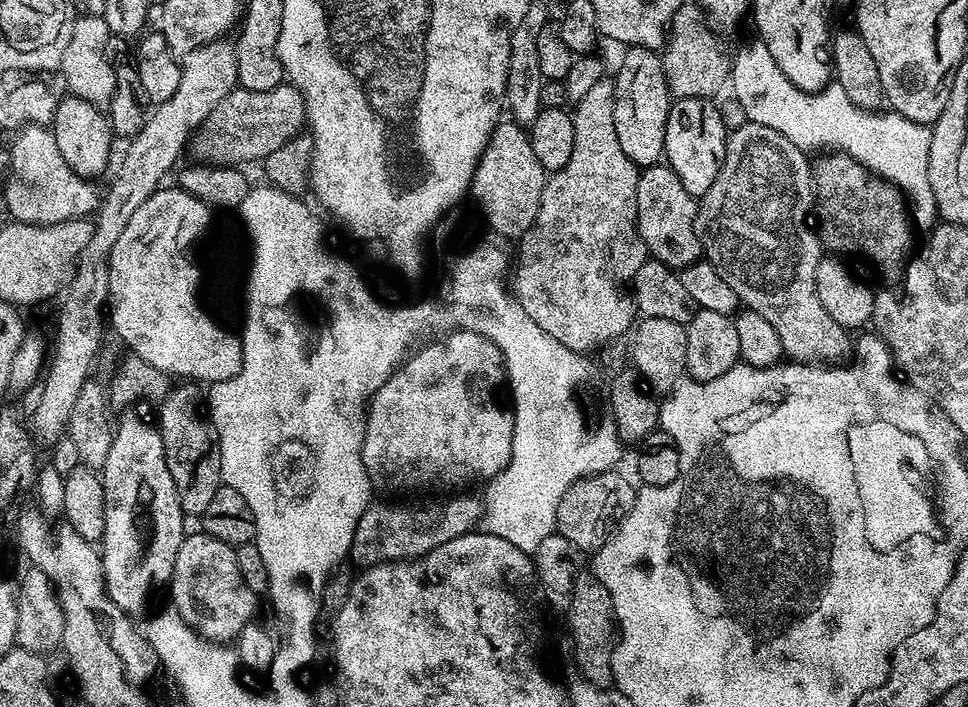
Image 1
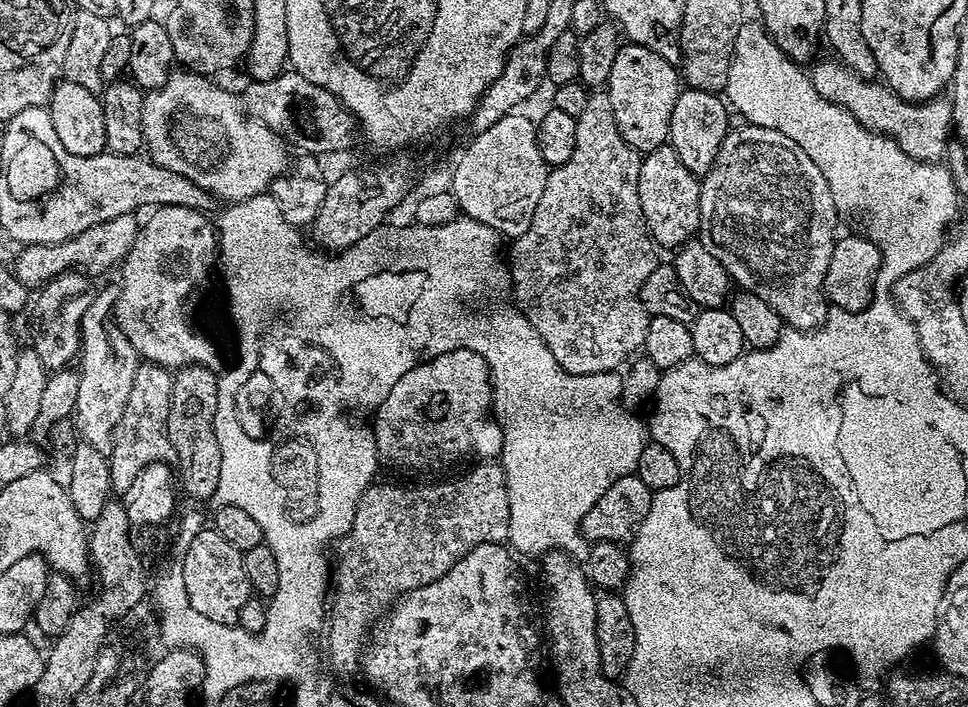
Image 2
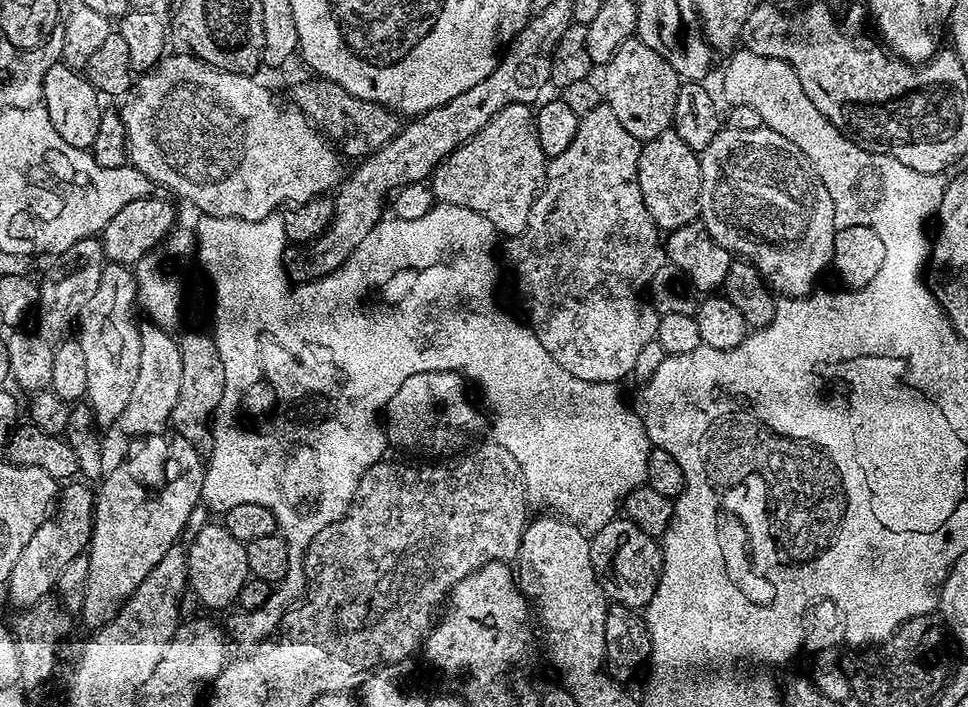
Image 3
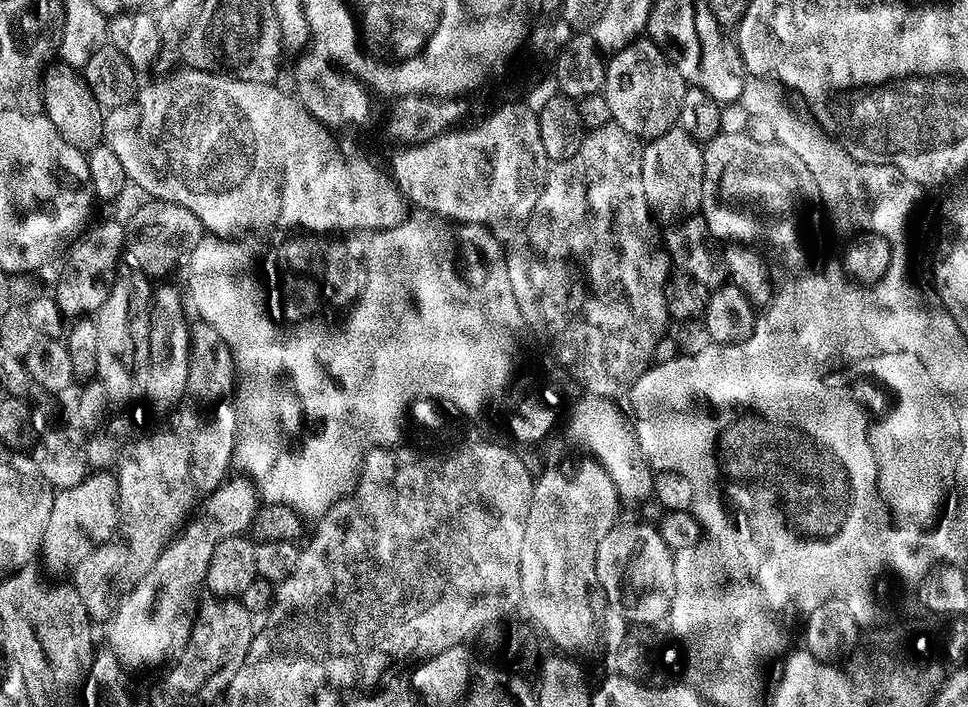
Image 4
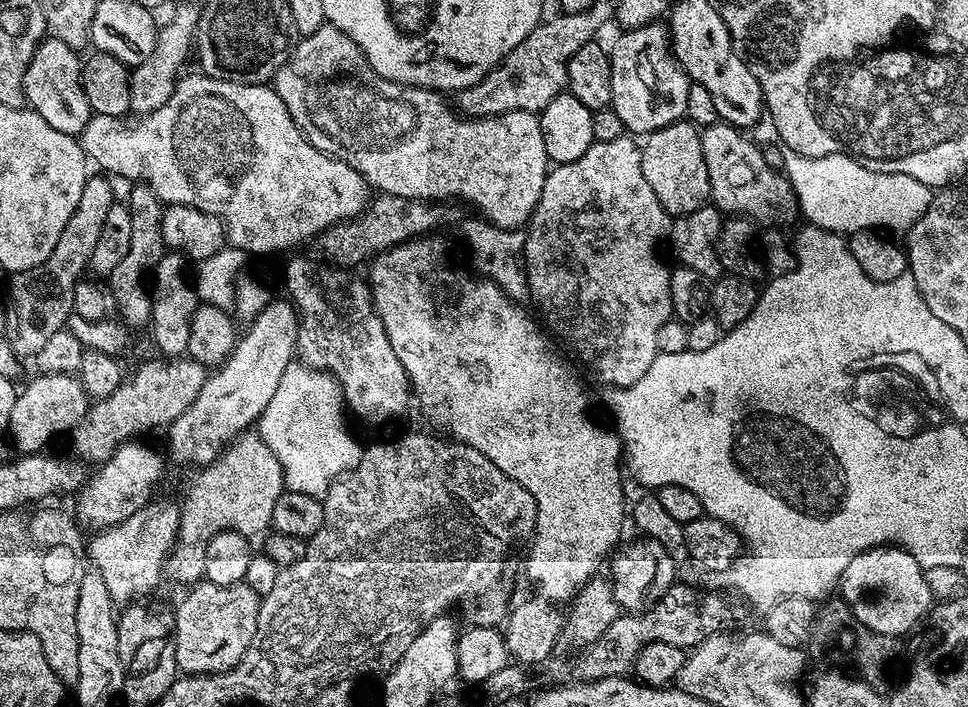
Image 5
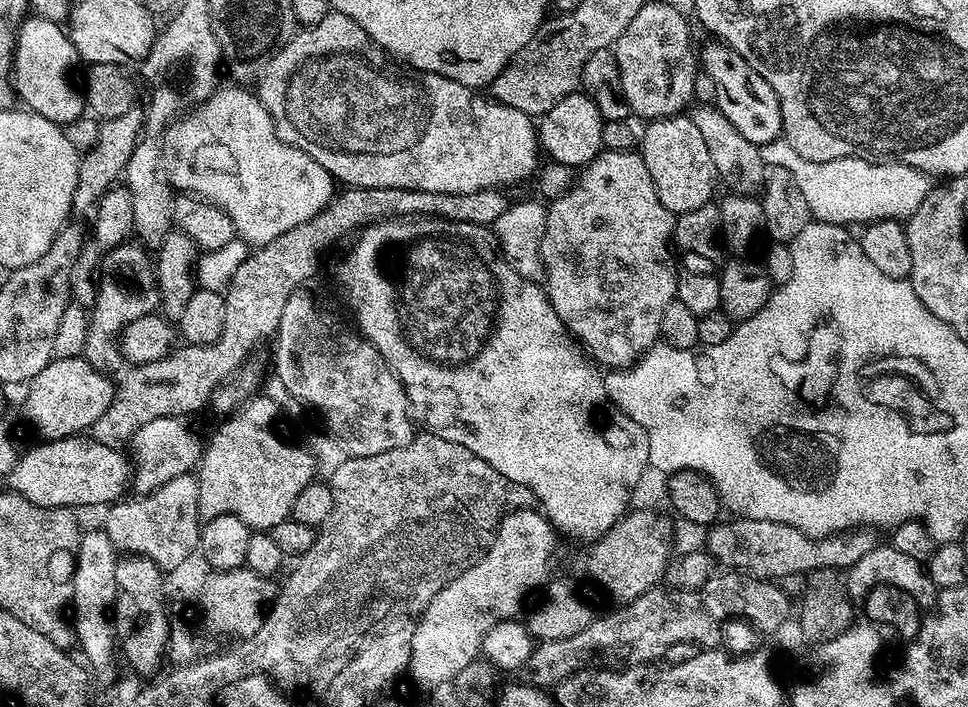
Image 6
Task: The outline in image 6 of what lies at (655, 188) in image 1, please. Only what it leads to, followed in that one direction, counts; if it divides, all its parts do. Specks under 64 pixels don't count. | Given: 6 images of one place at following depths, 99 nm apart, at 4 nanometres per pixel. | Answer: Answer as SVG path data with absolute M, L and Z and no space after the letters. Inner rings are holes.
M677 114L651 121L644 129L644 139L641 140L638 151L644 157L646 170L650 170L650 178L666 210L674 214L698 210L698 206L713 199L712 191L718 185L716 167L691 115Z

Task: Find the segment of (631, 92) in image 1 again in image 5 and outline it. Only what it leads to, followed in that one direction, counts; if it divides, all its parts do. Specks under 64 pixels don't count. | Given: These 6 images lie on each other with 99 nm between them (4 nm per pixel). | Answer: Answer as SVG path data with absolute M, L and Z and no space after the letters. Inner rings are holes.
M663 23L647 24L619 33L610 55L610 107L622 118L629 133L657 132L676 123L686 113L689 78L672 52L672 37Z

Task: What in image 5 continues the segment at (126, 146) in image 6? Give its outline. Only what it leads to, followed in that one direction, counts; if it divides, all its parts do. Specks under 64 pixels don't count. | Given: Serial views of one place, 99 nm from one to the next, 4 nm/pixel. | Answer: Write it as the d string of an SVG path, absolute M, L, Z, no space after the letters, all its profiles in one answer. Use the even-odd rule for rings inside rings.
M180 4L172 12L172 17L168 21L159 25L154 42L154 50L146 62L135 65L131 69L129 78L131 111L137 117L150 114L158 110L174 94L177 80L181 79L185 71L184 63L194 50L194 41L196 39L196 28L200 25L200 8L192 4Z

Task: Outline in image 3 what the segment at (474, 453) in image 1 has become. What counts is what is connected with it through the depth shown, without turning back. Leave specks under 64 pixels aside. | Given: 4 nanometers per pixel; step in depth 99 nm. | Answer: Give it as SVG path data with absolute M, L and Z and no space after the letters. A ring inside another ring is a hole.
M428 372L406 378L398 386L398 394L386 409L386 435L393 445L409 448L412 452L436 452L451 444L464 444L486 420L472 409L470 401L464 397L465 383L454 372Z

